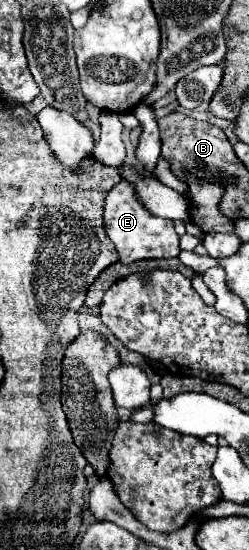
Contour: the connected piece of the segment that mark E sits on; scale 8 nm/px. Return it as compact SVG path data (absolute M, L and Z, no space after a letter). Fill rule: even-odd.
M123 180L115 184L107 198L105 198L105 210L103 210L103 224L109 240L115 244L115 250L119 254L119 262L133 264L137 260L149 260L149 258L175 258L179 250L179 236L175 234L173 220L159 218L155 214L149 214L143 204L135 200L135 190Z

